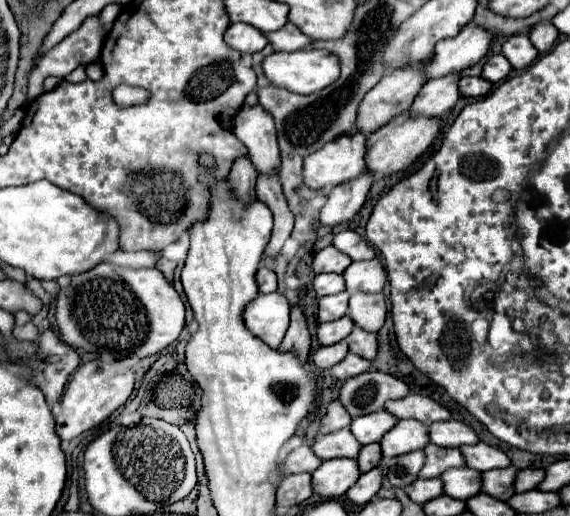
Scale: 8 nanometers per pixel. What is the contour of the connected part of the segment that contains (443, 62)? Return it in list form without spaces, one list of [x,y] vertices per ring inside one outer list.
[[[466,24],[458,32],[458,36],[446,38],[436,44],[434,56],[424,68],[426,78],[428,80],[438,78],[450,74],[452,70],[460,72],[464,68],[474,66],[482,56],[486,56],[492,42],[494,42],[494,32],[476,24]]]

